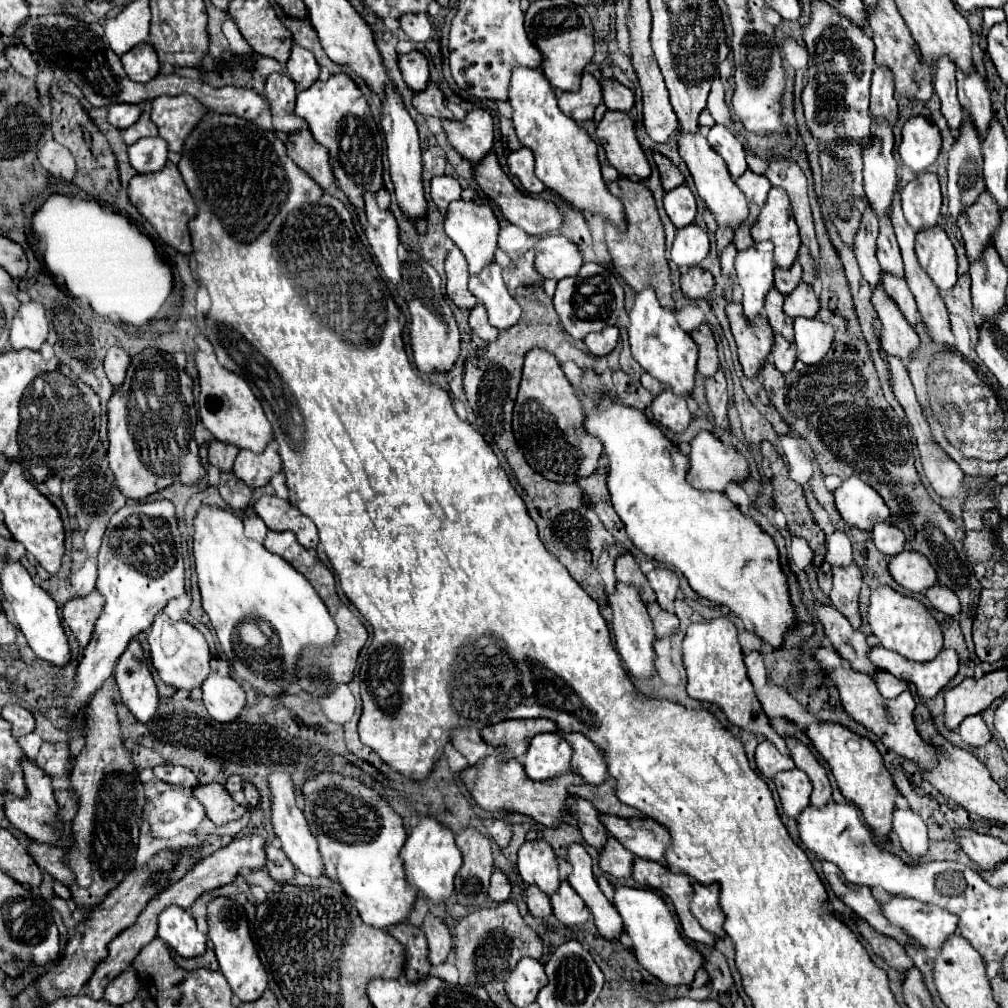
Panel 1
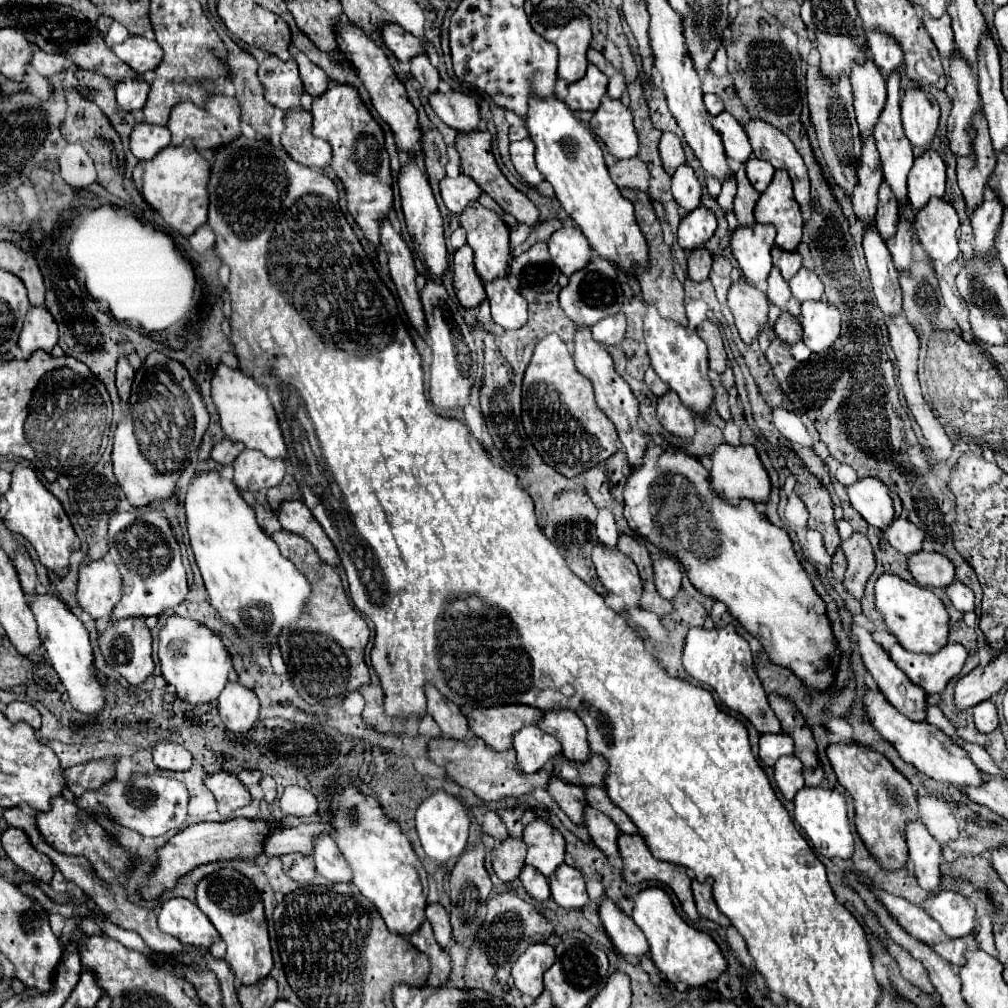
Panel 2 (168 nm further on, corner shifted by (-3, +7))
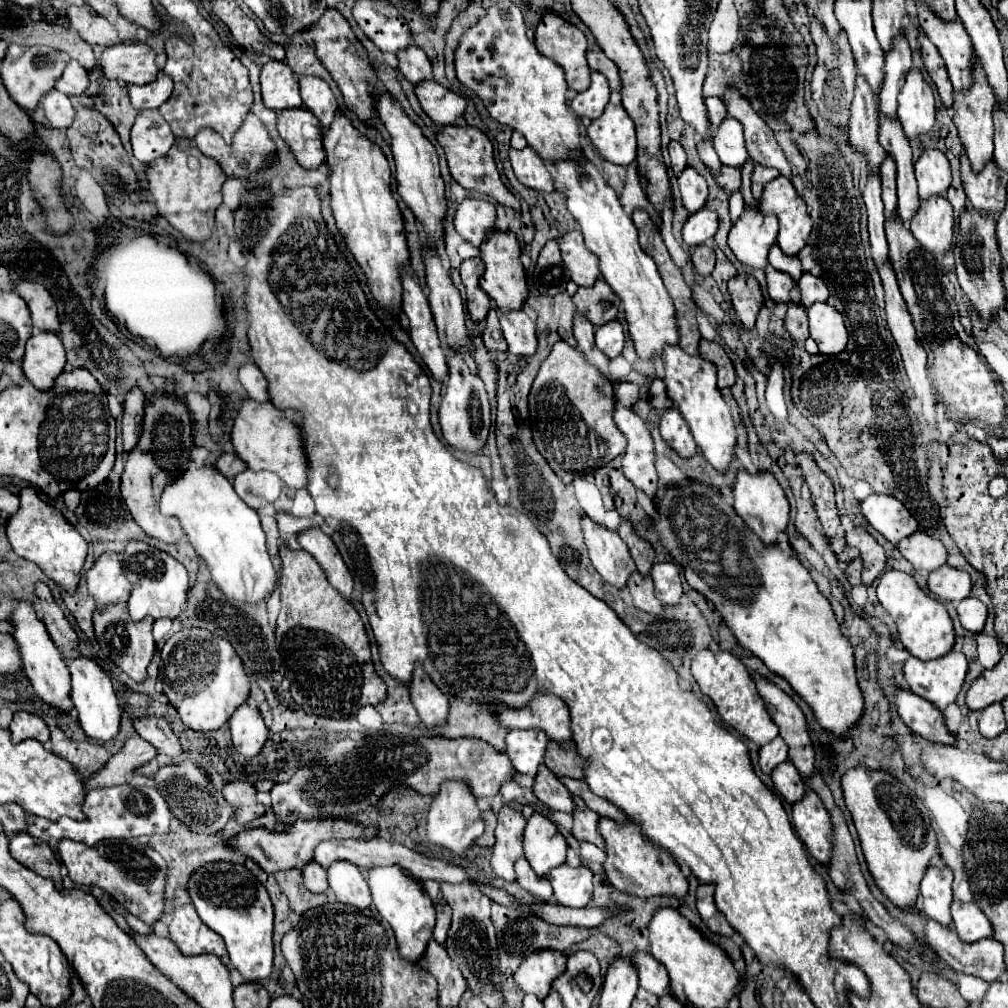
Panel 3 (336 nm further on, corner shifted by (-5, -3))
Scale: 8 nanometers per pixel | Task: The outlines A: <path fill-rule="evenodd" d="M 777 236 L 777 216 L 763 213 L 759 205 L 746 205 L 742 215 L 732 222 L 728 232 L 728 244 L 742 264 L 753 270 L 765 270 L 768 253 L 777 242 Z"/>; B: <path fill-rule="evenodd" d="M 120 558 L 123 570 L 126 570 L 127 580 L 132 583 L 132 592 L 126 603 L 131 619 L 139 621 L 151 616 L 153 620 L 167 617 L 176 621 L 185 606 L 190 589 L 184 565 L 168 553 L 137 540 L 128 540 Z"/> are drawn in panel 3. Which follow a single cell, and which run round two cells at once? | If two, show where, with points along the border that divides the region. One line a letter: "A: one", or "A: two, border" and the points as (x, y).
A: one
B: one

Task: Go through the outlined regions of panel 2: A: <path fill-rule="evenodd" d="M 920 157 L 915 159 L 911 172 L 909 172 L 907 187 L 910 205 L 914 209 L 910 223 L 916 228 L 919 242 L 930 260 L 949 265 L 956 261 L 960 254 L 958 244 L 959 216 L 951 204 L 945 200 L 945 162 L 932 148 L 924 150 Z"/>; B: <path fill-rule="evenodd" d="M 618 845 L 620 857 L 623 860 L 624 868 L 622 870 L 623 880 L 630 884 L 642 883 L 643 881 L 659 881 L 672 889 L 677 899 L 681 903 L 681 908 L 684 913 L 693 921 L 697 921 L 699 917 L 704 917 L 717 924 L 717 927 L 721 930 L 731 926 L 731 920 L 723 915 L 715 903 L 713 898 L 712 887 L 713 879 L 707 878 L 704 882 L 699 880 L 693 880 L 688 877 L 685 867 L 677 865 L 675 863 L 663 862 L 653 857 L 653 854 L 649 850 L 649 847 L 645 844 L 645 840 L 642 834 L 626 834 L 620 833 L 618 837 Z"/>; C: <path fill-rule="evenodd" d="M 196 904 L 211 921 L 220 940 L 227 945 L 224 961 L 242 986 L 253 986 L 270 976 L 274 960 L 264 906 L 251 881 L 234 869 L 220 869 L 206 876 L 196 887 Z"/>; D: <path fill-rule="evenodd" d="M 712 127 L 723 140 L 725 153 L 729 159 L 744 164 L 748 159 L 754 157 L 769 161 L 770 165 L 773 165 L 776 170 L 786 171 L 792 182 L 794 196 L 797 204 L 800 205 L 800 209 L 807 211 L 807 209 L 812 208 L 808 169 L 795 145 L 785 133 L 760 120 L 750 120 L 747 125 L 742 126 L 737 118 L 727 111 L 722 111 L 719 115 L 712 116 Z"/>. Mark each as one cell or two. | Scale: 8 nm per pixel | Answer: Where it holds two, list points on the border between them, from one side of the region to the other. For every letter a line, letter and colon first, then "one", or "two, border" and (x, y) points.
A: two, border (943, 198), (931, 199), (923, 208), (914, 213)
B: two, border (692, 881), (691, 892), (695, 908), (700, 916)
C: one
D: two, border (744, 126), (744, 132), (750, 144), (752, 156)

